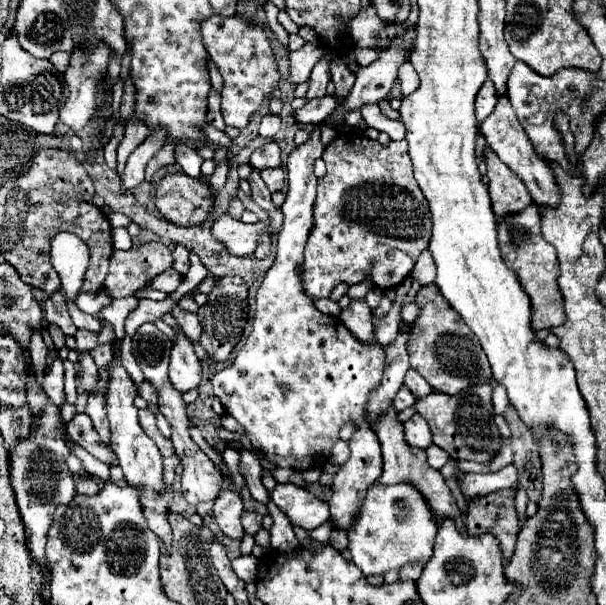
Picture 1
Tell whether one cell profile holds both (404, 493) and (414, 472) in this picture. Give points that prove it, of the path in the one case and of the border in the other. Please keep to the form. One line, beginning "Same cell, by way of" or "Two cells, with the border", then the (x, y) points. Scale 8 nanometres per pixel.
Two cells, with the border (379, 481), (384, 485), (413, 484), (425, 496), (439, 522)

